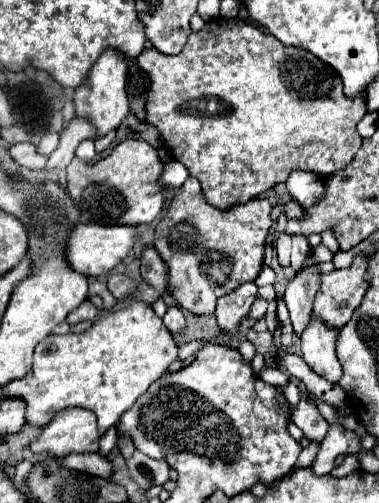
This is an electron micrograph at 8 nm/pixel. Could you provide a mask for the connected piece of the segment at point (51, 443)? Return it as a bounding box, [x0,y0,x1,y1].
[31,408,97,458]

